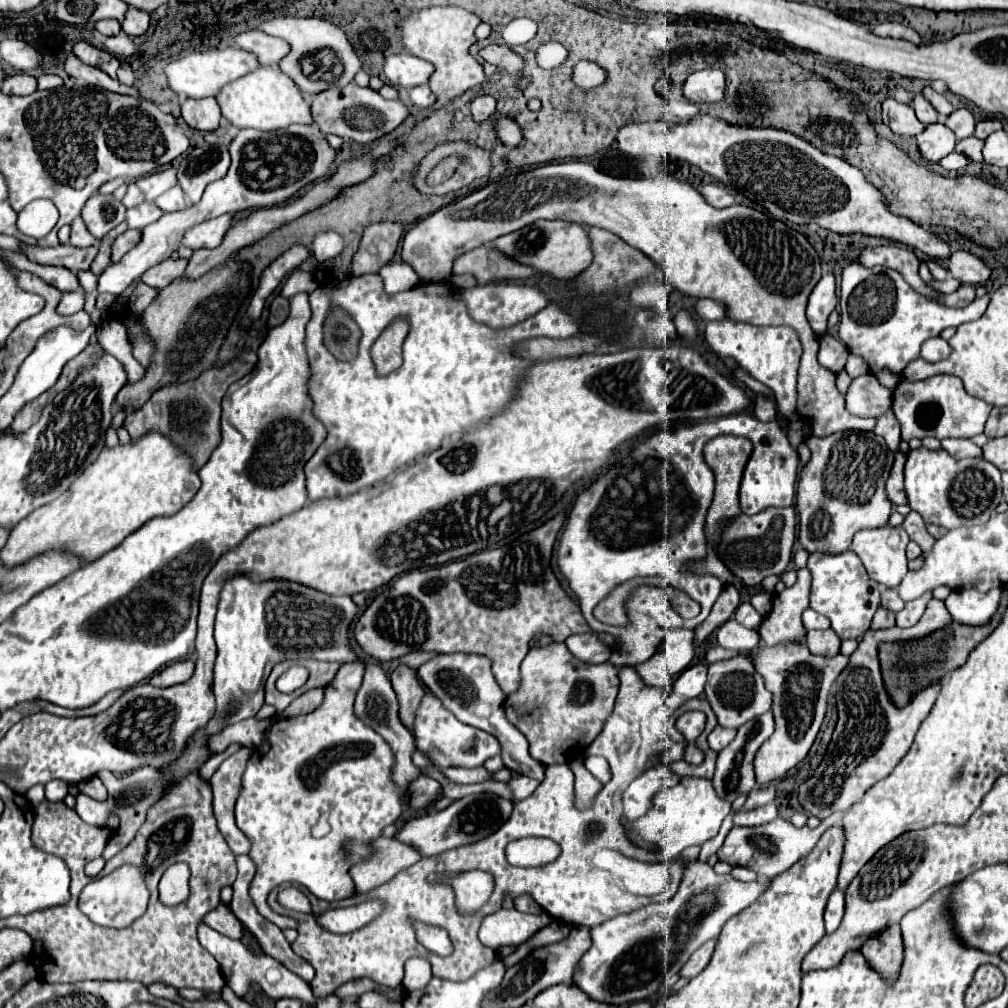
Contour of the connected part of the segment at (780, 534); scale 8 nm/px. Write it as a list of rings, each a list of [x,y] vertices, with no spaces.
[[[768,507],[758,515],[736,515],[732,519],[726,519],[726,523],[720,529],[720,537],[716,541],[716,555],[720,561],[728,567],[728,571],[734,577],[740,577],[746,585],[758,585],[768,575],[782,575],[788,567],[793,556],[794,539],[796,539],[796,511],[794,507]]]

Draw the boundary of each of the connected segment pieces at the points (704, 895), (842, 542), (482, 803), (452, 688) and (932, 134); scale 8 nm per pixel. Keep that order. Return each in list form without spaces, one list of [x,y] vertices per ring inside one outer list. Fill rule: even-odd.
[[[680,859],[680,889],[664,903],[650,903],[636,911],[618,915],[594,927],[592,947],[580,959],[574,985],[596,1001],[624,1005],[650,997],[658,991],[666,977],[676,975],[688,957],[706,941],[720,935],[722,925],[768,887],[768,881],[742,883],[730,875],[716,875],[708,863],[692,861],[686,865]]]
[[[842,431],[828,437],[810,437],[806,443],[812,459],[802,469],[798,481],[798,541],[808,553],[842,553],[850,547],[856,531],[888,523],[892,503],[886,497],[884,485],[892,469],[894,453],[872,431]]]
[[[476,793],[454,801],[450,807],[442,811],[430,811],[422,817],[406,821],[398,829],[394,839],[412,845],[422,857],[434,857],[448,849],[456,849],[460,845],[470,845],[482,841],[484,837],[490,837],[494,831],[500,829],[500,825],[504,825],[504,821],[508,821],[510,815],[512,815],[512,801],[492,793]]]
[[[452,653],[452,655],[438,655],[418,667],[418,675],[422,683],[442,701],[442,705],[452,711],[462,723],[478,727],[486,733],[492,733],[502,745],[502,761],[508,769],[516,771],[518,775],[532,777],[536,781],[544,779],[544,765],[534,761],[528,753],[526,737],[514,729],[514,725],[504,715],[504,699],[500,685],[492,675],[492,661],[490,657],[482,657],[478,653]]]
[[[944,123],[928,125],[920,135],[916,135],[916,139],[918,139],[918,149],[922,157],[934,163],[946,157],[948,153],[952,153],[956,145],[954,133]]]

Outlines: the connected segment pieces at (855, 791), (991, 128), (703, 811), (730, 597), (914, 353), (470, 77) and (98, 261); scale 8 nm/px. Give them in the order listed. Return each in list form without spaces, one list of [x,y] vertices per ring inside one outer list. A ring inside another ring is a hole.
[[[932,599],[920,617],[920,621],[914,627],[900,629],[870,629],[862,637],[858,649],[850,655],[848,667],[838,675],[836,681],[836,707],[838,707],[838,723],[832,733],[832,739],[828,743],[826,755],[814,775],[806,779],[798,787],[798,801],[810,815],[818,817],[820,821],[836,811],[848,811],[860,797],[880,779],[888,777],[892,769],[900,763],[900,759],[908,753],[914,735],[920,727],[920,723],[930,713],[940,683],[920,691],[908,707],[898,709],[892,705],[878,667],[878,643],[880,641],[906,641],[916,637],[926,637],[928,633],[942,629],[950,623],[950,613],[944,607],[944,601]]]
[[[986,119],[986,121],[980,121],[978,125],[976,125],[976,137],[978,139],[986,139],[988,135],[992,135],[994,131],[1000,131],[1002,129],[1002,123],[998,121],[998,119]]]
[[[682,777],[672,789],[664,789],[654,799],[654,807],[640,819],[634,821],[634,833],[648,847],[660,847],[666,859],[678,859],[678,855],[690,845],[702,845],[712,839],[726,815],[730,813],[730,803],[720,799],[708,779],[702,777]]]
[[[726,585],[712,607],[712,613],[706,617],[706,621],[702,625],[698,625],[694,629],[694,647],[698,647],[714,629],[718,629],[724,621],[728,621],[732,617],[732,613],[736,611],[738,603],[740,603],[740,597],[738,597],[738,591],[734,589],[734,585]]]
[[[850,263],[842,271],[842,295],[840,295],[840,325],[838,333],[842,343],[850,353],[860,355],[870,365],[870,371],[880,371],[888,367],[892,373],[902,373],[902,369],[920,357],[920,345],[936,337],[942,329],[950,325],[962,325],[966,321],[976,321],[984,315],[990,295],[972,301],[964,309],[942,307],[918,295],[900,273],[888,267],[864,267],[860,263]]]
[[[428,7],[406,19],[400,19],[400,23],[404,31],[402,33],[404,47],[412,55],[422,57],[436,65],[436,71],[430,77],[428,85],[436,93],[440,103],[454,99],[464,91],[472,89],[474,85],[480,85],[486,81],[482,65],[468,53],[470,45],[476,43],[474,29],[480,25],[480,19],[474,13],[462,7]]]
[[[122,221],[116,229],[112,229],[110,233],[106,233],[106,235],[102,237],[102,241],[100,241],[100,249],[98,249],[98,255],[96,255],[96,259],[92,261],[92,267],[90,267],[92,273],[100,275],[100,273],[110,265],[110,245],[112,245],[112,241],[114,241],[120,233],[124,233],[126,229],[128,229],[128,225],[126,225],[126,221]]]

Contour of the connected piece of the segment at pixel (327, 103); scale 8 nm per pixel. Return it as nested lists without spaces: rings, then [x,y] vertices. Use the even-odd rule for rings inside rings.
[[[354,81],[346,87],[328,89],[312,99],[312,117],[320,131],[324,135],[334,133],[356,143],[372,143],[384,137],[386,133],[394,131],[408,117],[408,113],[408,107],[400,99],[388,101],[378,91],[370,87],[358,87]]]

